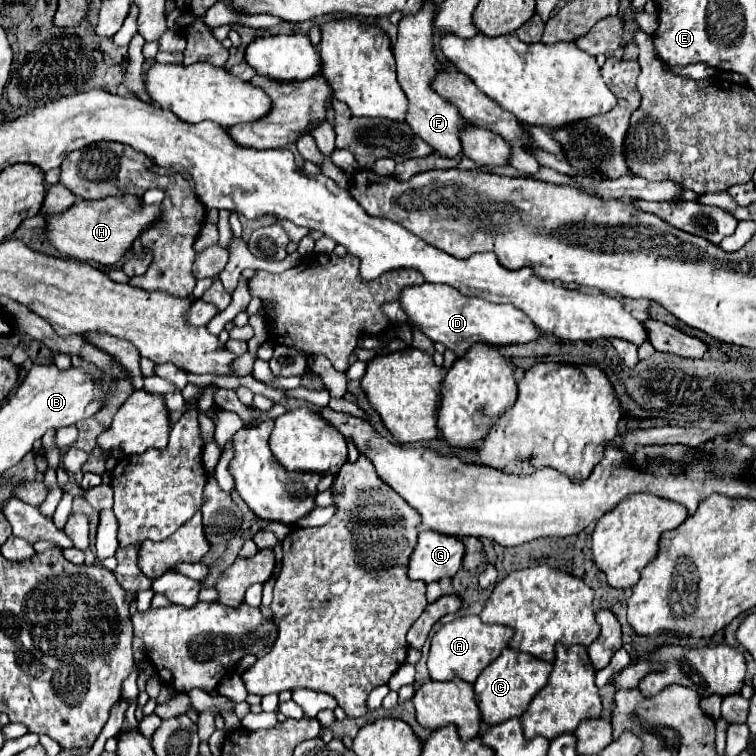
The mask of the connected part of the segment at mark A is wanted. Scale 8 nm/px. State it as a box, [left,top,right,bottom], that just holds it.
[427,616,513,682]

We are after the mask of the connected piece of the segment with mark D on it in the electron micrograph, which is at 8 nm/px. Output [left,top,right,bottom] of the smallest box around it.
[397,284,539,356]

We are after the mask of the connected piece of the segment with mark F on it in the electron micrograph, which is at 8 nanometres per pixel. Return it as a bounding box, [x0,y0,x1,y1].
[395,4,465,158]

